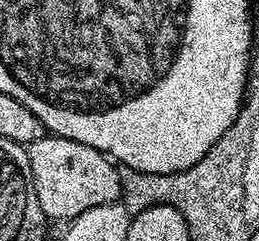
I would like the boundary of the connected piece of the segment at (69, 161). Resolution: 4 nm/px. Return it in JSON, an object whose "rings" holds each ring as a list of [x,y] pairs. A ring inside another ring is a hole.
{"rings":[[[46,133],[39,141],[28,144],[27,150],[31,161],[33,188],[46,220],[72,221],[95,205],[116,203],[122,198],[122,172],[118,164],[91,145]]]}

